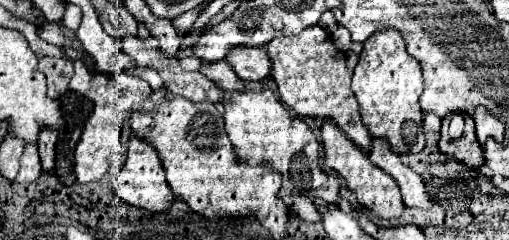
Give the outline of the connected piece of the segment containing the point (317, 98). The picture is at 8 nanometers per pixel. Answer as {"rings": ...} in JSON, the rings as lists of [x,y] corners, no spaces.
{"rings":[[[311,26],[311,28],[303,30],[301,34],[293,34],[293,36],[285,36],[285,38],[275,38],[275,40],[271,40],[267,44],[267,52],[269,52],[269,58],[273,62],[273,80],[277,82],[281,102],[287,104],[289,110],[293,110],[301,118],[309,116],[309,118],[333,120],[333,124],[337,124],[343,130],[343,134],[353,140],[355,146],[359,146],[365,154],[371,152],[369,132],[367,132],[367,128],[363,128],[355,94],[349,88],[353,70],[347,68],[347,58],[331,42],[331,34],[327,30],[323,30],[321,26]]]}

